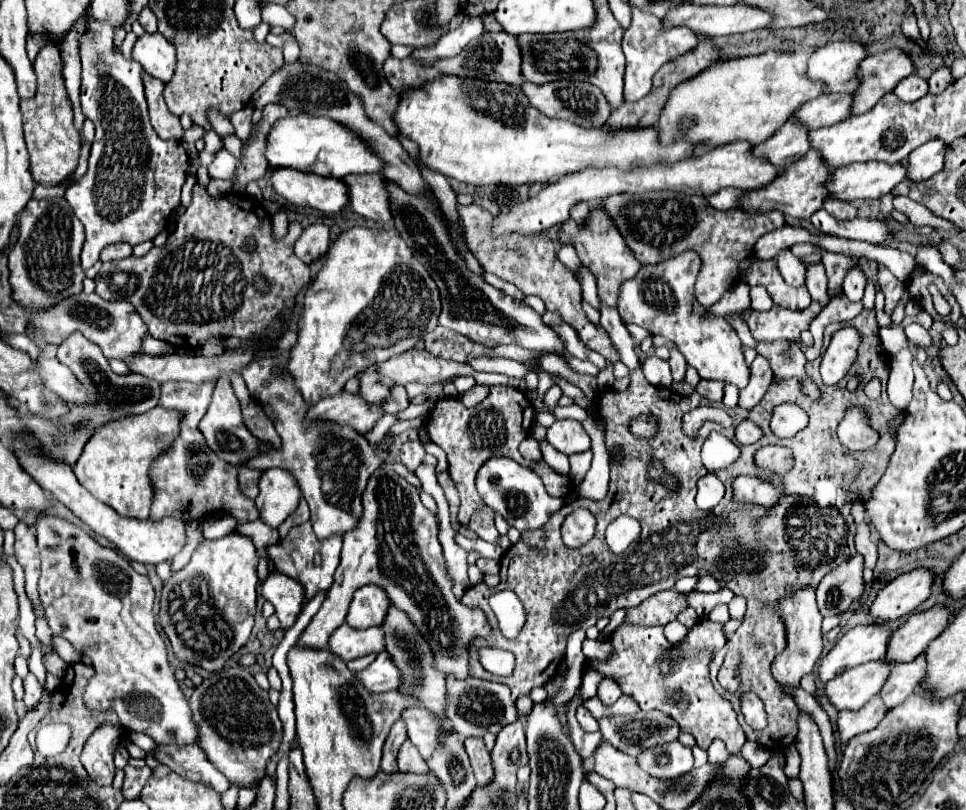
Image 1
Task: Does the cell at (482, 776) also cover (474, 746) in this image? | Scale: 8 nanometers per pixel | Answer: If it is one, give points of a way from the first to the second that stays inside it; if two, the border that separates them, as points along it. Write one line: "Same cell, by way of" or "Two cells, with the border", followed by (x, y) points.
Same cell, by way of (479, 761)

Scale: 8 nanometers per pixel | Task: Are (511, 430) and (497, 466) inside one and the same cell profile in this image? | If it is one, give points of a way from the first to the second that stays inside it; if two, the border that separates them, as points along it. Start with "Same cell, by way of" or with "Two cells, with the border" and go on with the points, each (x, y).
Two cells, with the border (476, 484), (479, 469), (491, 457), (510, 457), (512, 460), (517, 461), (517, 463), (527, 467)

